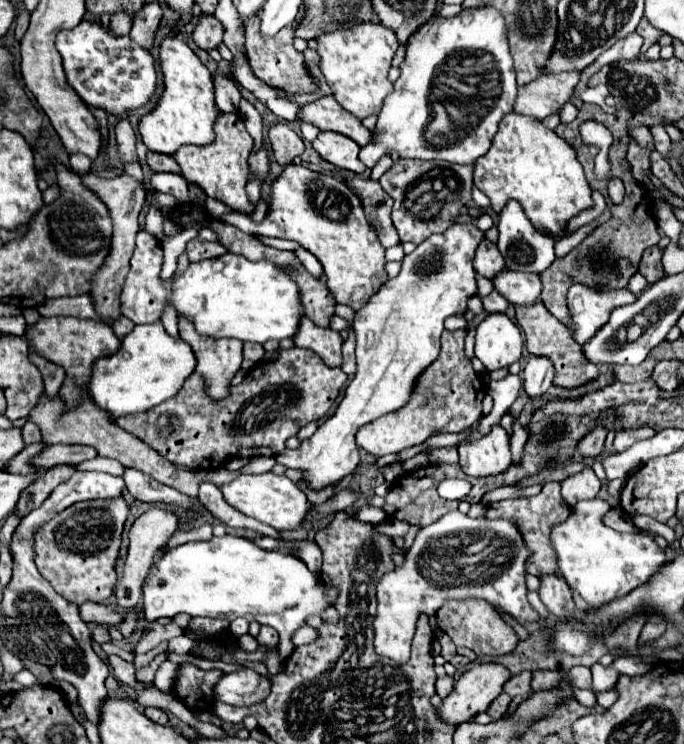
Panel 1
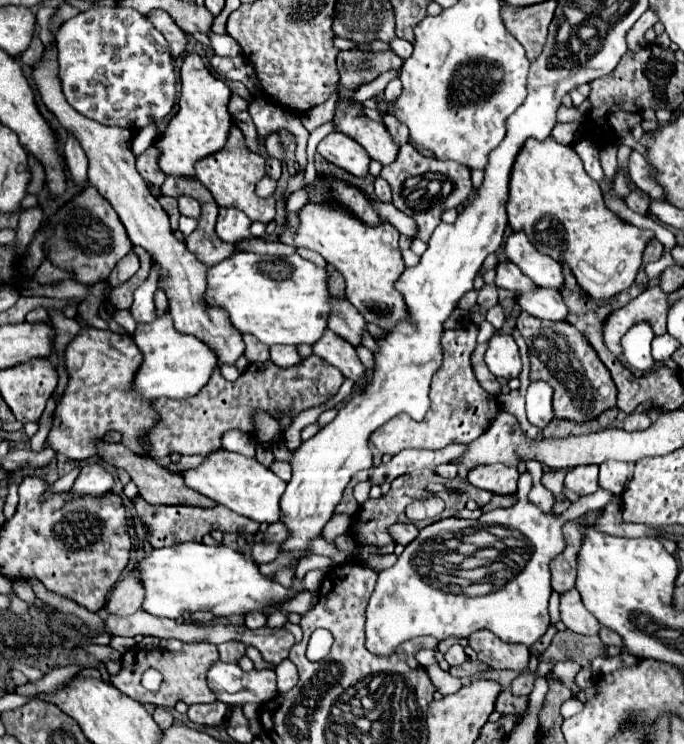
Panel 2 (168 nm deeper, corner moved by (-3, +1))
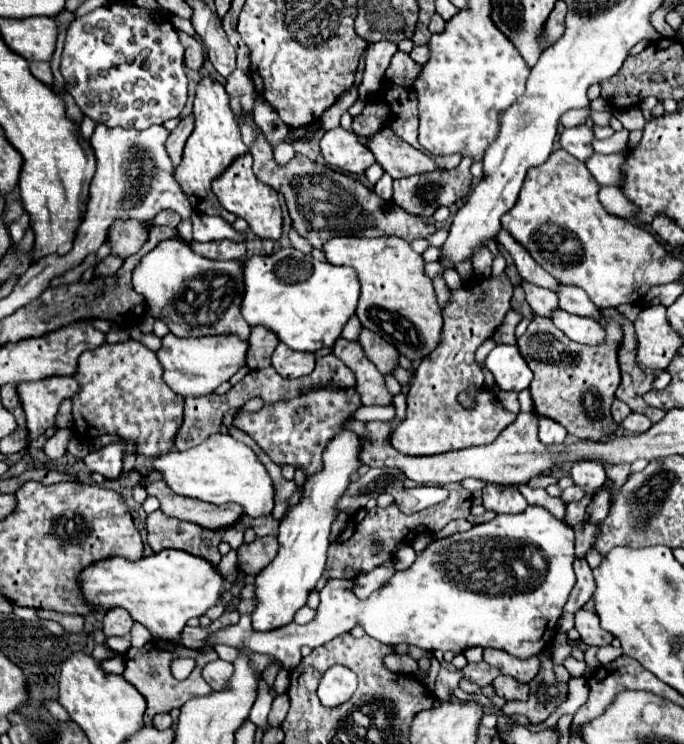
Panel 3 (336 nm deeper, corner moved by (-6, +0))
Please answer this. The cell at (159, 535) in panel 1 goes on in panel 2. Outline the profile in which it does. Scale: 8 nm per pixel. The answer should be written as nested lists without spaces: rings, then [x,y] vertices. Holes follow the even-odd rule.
[[[131,570],[123,576],[123,580],[115,584],[113,592],[109,594],[107,614],[115,614],[115,616],[135,614],[141,608],[141,602],[143,602],[143,586],[137,574],[133,574]]]

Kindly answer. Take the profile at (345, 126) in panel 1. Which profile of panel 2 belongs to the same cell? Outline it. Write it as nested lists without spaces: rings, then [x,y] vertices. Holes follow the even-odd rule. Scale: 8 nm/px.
[[[339,100],[335,108],[337,130],[359,142],[373,160],[381,162],[383,166],[391,164],[399,154],[399,146],[393,142],[385,124],[369,120],[367,116],[363,116],[361,110],[363,110],[361,104]]]

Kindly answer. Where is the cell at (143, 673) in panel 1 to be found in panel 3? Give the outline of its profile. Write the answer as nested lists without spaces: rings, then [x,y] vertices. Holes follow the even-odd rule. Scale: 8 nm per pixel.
[[[150,639],[142,649],[136,649],[136,647],[130,647],[128,653],[126,653],[126,669],[122,673],[122,677],[132,683],[146,699],[148,703],[148,709],[146,709],[146,715],[144,715],[144,721],[146,723],[152,723],[152,717],[156,713],[168,713],[172,711],[174,707],[182,707],[186,701],[190,699],[196,699],[196,697],[206,697],[212,693],[212,687],[204,681],[202,677],[202,669],[208,661],[218,659],[217,653],[208,653],[208,655],[200,655],[188,647],[176,647],[172,641],[164,641],[164,639]],[[176,657],[194,657],[196,659],[196,669],[190,673],[188,679],[184,681],[176,681],[172,671],[170,671],[170,663],[176,659]]]

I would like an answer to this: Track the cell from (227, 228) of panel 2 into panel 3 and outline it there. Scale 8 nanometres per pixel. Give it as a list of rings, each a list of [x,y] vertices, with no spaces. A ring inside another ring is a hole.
[[[204,77],[196,87],[192,115],[194,115],[194,131],[186,141],[184,157],[182,157],[182,163],[176,167],[174,177],[180,183],[186,197],[190,199],[194,211],[208,213],[208,215],[220,215],[228,223],[234,223],[236,215],[222,209],[222,205],[218,203],[216,195],[210,189],[214,175],[222,173],[232,163],[232,159],[248,153],[246,145],[242,143],[240,129],[238,129],[238,123],[234,119],[234,113],[230,109],[230,97],[226,95],[224,85],[214,83],[210,77]]]

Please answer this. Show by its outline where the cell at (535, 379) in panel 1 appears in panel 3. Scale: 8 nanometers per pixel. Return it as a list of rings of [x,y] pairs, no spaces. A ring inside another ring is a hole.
[[[536,415],[536,417],[538,417],[538,437],[544,445],[556,445],[566,439],[566,429],[560,423],[544,415]]]

